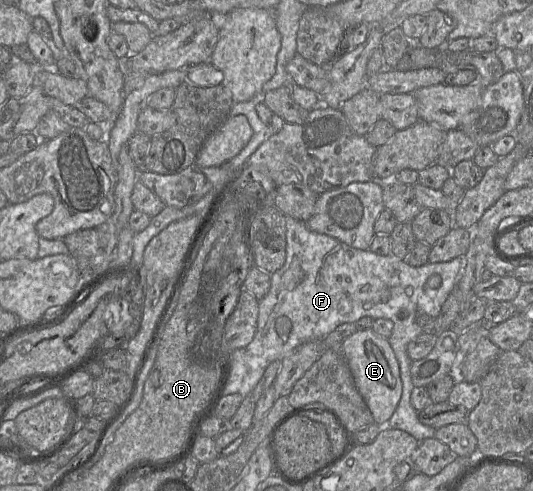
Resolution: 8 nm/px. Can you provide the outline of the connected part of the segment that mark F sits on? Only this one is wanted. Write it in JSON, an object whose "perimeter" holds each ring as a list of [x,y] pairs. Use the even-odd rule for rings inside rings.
{"perimeter":[[[285,216],[285,226],[285,262],[271,274],[270,290],[259,300],[257,330],[253,340],[247,346],[232,351],[231,356],[225,360],[220,400],[230,394],[238,393],[243,397],[249,395],[271,362],[283,360],[306,342],[323,340],[343,323],[355,323],[363,317],[374,320],[385,318],[394,324],[388,342],[399,363],[402,395],[388,425],[384,427],[403,430],[418,441],[434,438],[436,429],[421,423],[418,411],[411,404],[414,384],[407,345],[424,333],[416,322],[418,312],[434,318],[439,316],[442,305],[463,273],[464,257],[413,267],[392,254],[378,255],[368,249],[353,248],[332,236],[314,232],[307,227],[306,222],[291,216]],[[432,275],[441,277],[441,285],[436,289],[427,285]]]}

